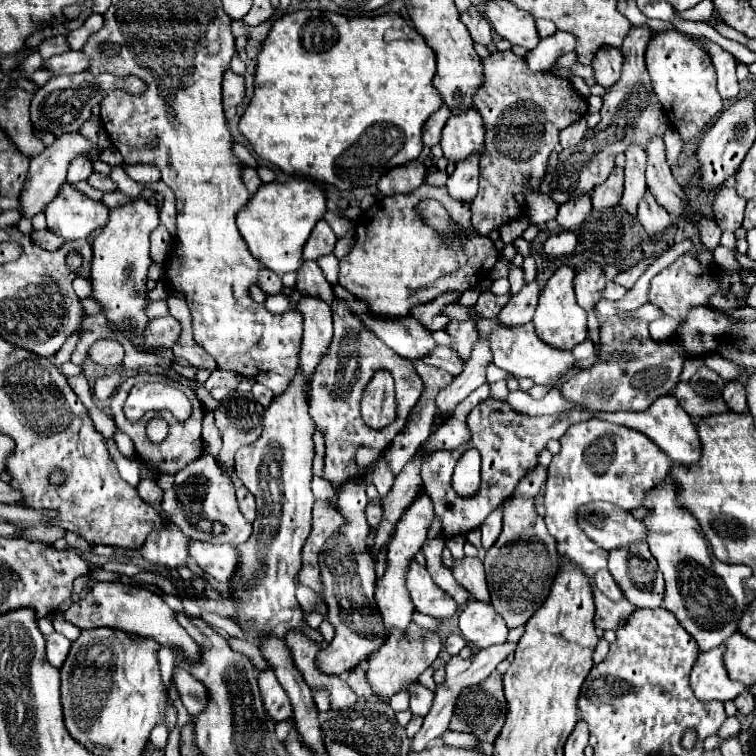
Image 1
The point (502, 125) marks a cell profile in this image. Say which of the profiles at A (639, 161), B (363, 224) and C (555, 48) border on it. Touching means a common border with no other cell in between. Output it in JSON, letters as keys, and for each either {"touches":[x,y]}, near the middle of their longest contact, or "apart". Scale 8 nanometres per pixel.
{"A":"apart","B":{"touches":[471,224]},"C":{"touches":[534,69]}}

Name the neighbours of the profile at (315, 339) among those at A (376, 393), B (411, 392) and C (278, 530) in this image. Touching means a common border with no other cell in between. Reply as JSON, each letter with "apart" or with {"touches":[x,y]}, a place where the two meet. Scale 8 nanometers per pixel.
{"A":"apart","B":{"touches":[319,362]},"C":{"touches":[303,373]}}

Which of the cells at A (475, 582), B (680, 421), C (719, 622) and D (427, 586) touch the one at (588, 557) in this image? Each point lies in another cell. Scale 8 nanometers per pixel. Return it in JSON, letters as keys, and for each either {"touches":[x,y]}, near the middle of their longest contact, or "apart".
{"A":"apart","B":{"touches":[638,432]},"C":{"touches":[652,488]},"D":"apart"}

